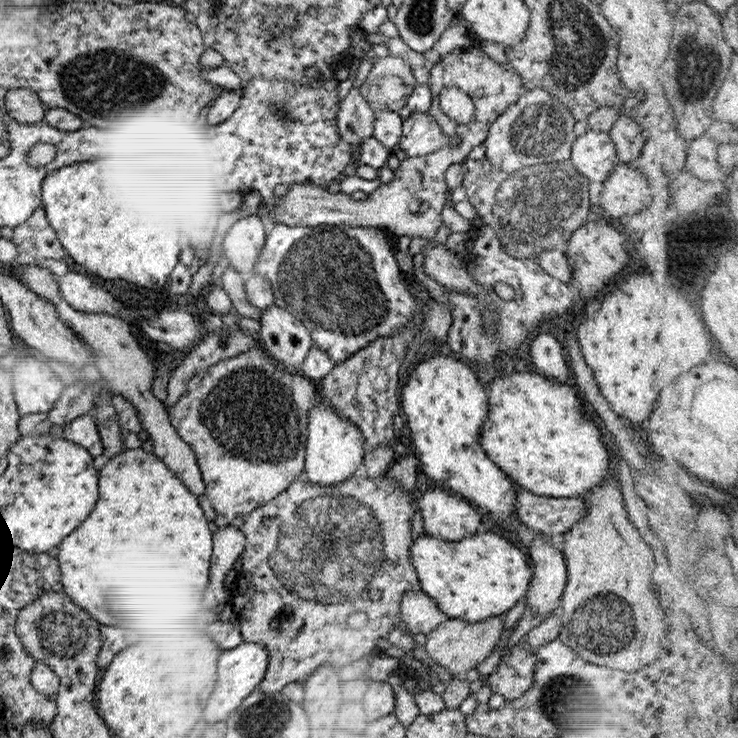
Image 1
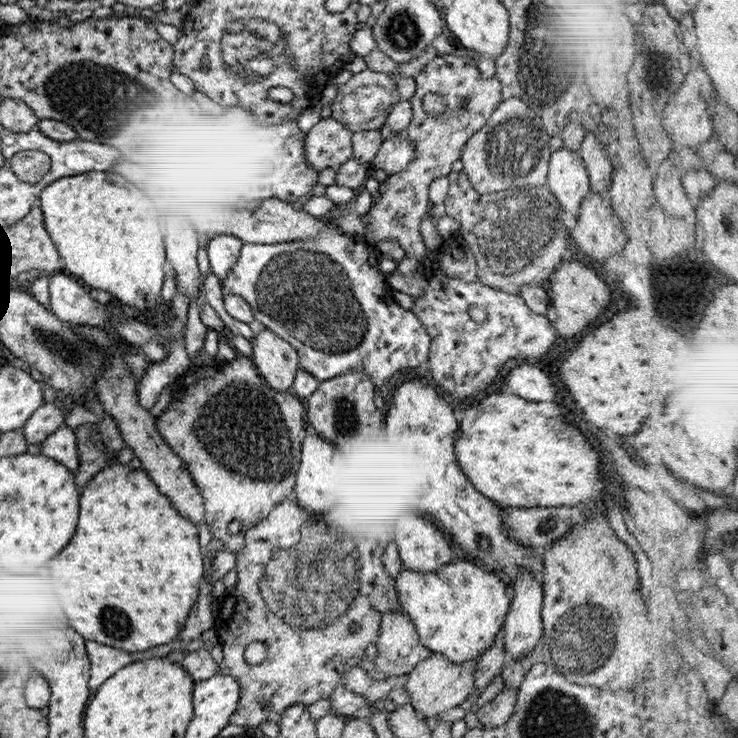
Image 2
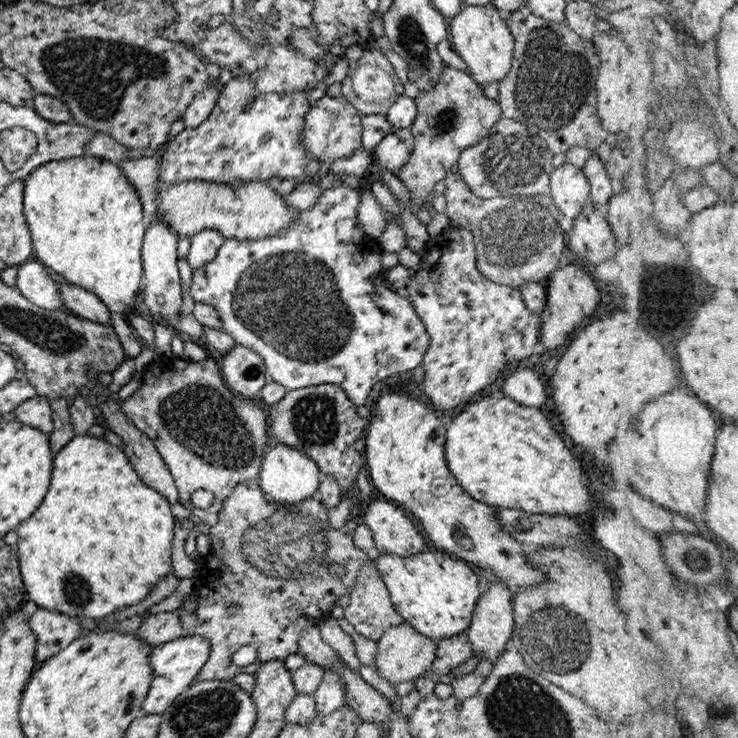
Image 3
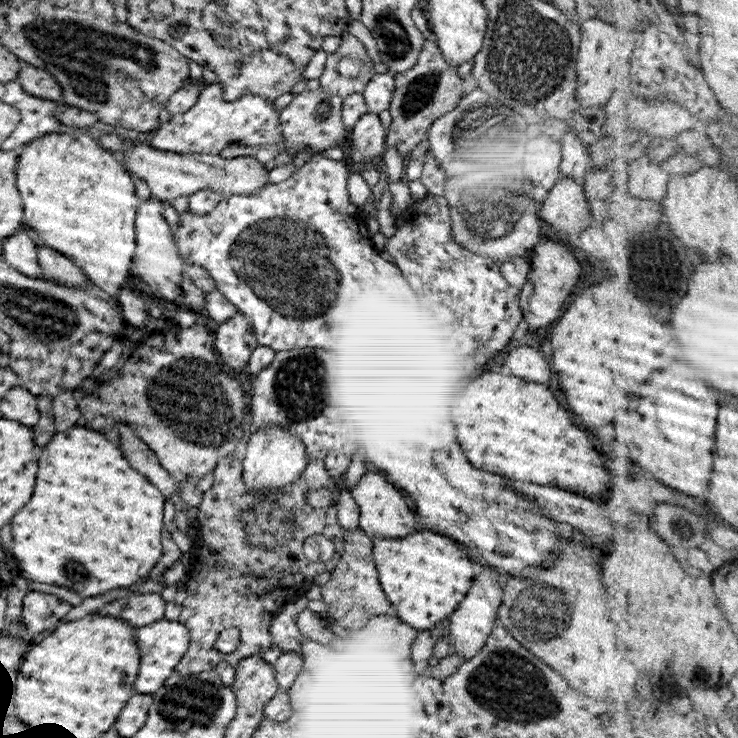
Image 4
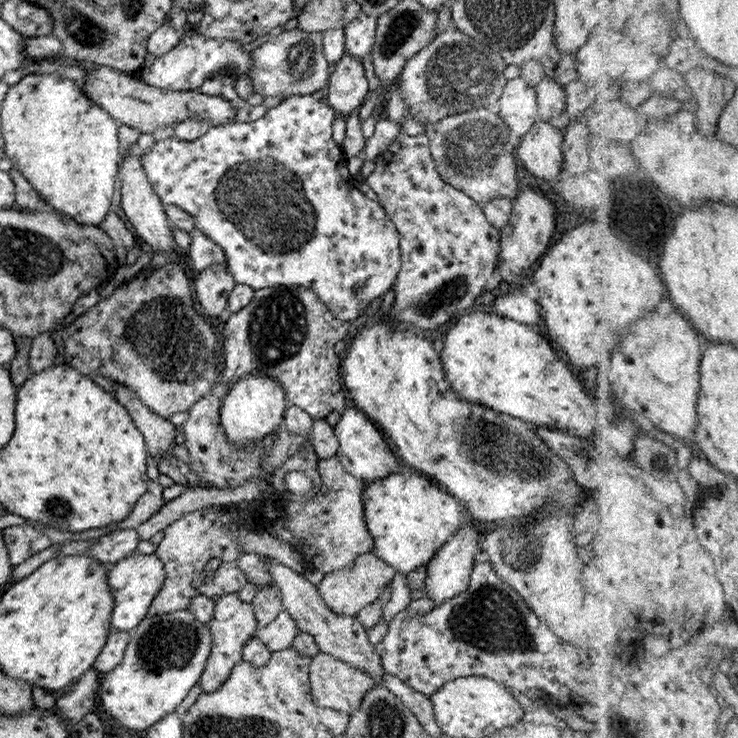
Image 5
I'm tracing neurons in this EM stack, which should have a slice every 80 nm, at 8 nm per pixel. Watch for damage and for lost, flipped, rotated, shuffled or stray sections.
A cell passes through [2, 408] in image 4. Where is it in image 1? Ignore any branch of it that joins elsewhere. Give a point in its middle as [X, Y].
[82, 430]

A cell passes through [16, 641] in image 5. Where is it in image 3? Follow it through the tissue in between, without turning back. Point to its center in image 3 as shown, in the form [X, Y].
[77, 705]

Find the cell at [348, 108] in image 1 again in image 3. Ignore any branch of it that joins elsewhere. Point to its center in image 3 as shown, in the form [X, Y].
[332, 127]

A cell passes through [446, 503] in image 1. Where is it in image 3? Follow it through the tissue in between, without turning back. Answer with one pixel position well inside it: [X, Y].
[393, 532]

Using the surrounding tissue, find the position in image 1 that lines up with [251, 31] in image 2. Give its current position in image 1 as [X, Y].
[280, 8]

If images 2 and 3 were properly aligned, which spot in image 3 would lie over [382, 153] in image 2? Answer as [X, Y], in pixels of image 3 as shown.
[388, 142]

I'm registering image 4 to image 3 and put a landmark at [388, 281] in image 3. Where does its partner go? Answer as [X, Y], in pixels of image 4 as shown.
[374, 244]

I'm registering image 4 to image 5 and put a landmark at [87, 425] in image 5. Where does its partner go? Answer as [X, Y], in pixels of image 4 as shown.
[105, 491]

